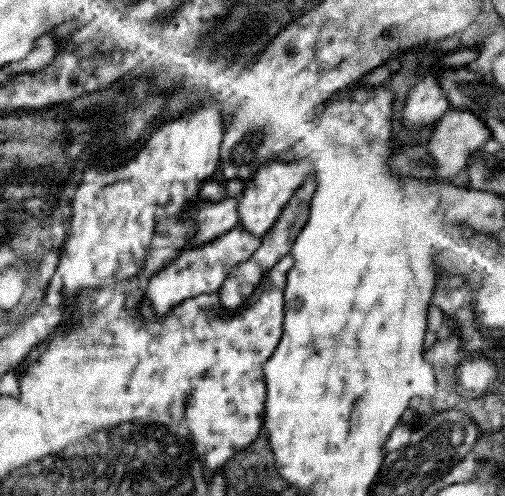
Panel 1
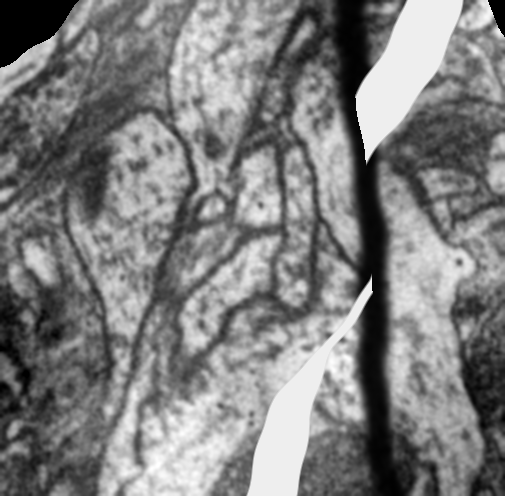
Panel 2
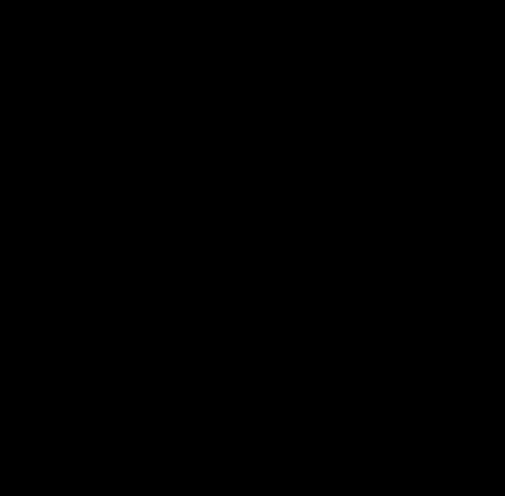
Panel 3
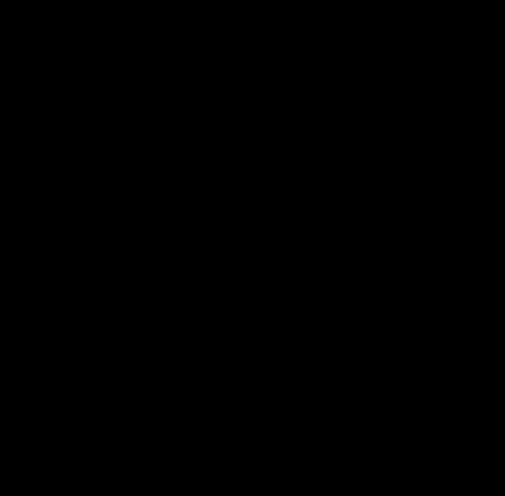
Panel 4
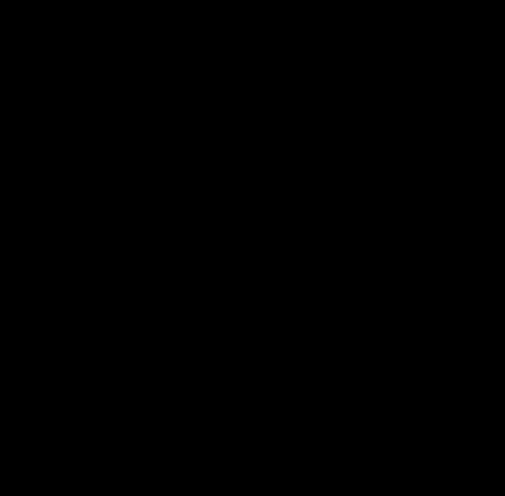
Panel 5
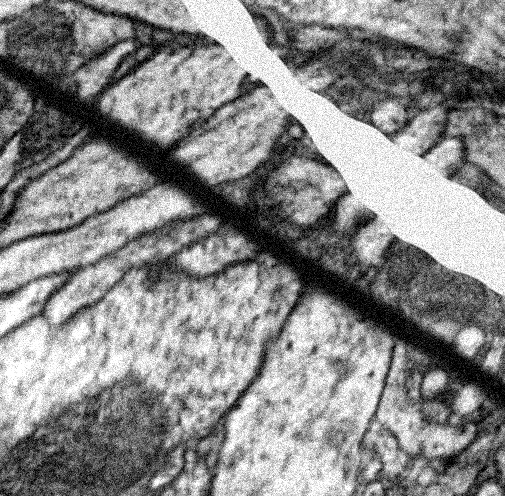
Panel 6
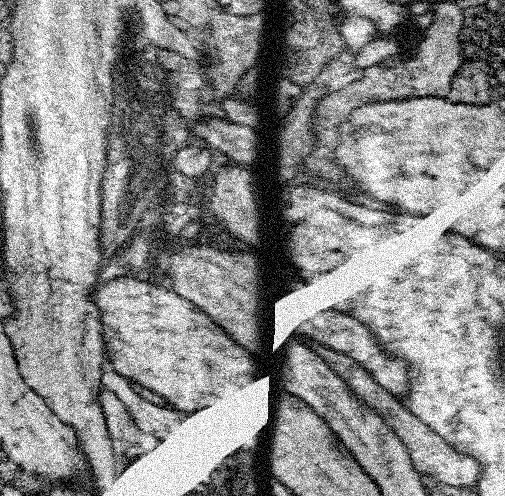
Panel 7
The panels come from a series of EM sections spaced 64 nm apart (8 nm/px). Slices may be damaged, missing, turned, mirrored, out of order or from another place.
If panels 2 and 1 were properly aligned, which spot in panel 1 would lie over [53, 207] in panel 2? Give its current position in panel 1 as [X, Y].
[92, 123]

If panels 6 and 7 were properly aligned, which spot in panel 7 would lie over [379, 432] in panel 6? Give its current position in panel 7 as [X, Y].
[458, 87]

